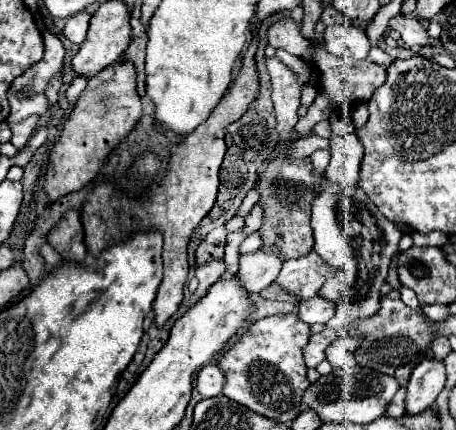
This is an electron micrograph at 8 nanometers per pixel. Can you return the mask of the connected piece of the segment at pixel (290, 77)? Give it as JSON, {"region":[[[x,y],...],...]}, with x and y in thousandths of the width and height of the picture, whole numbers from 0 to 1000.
{"region":[[[594,133],[586,137],[586,165],[594,174],[599,193],[599,240],[603,240],[603,263],[607,263],[607,305],[616,328],[638,323],[638,300],[656,281],[651,253],[660,244],[660,207],[664,193],[656,193],[656,179],[647,165],[638,165],[616,137]]]}

